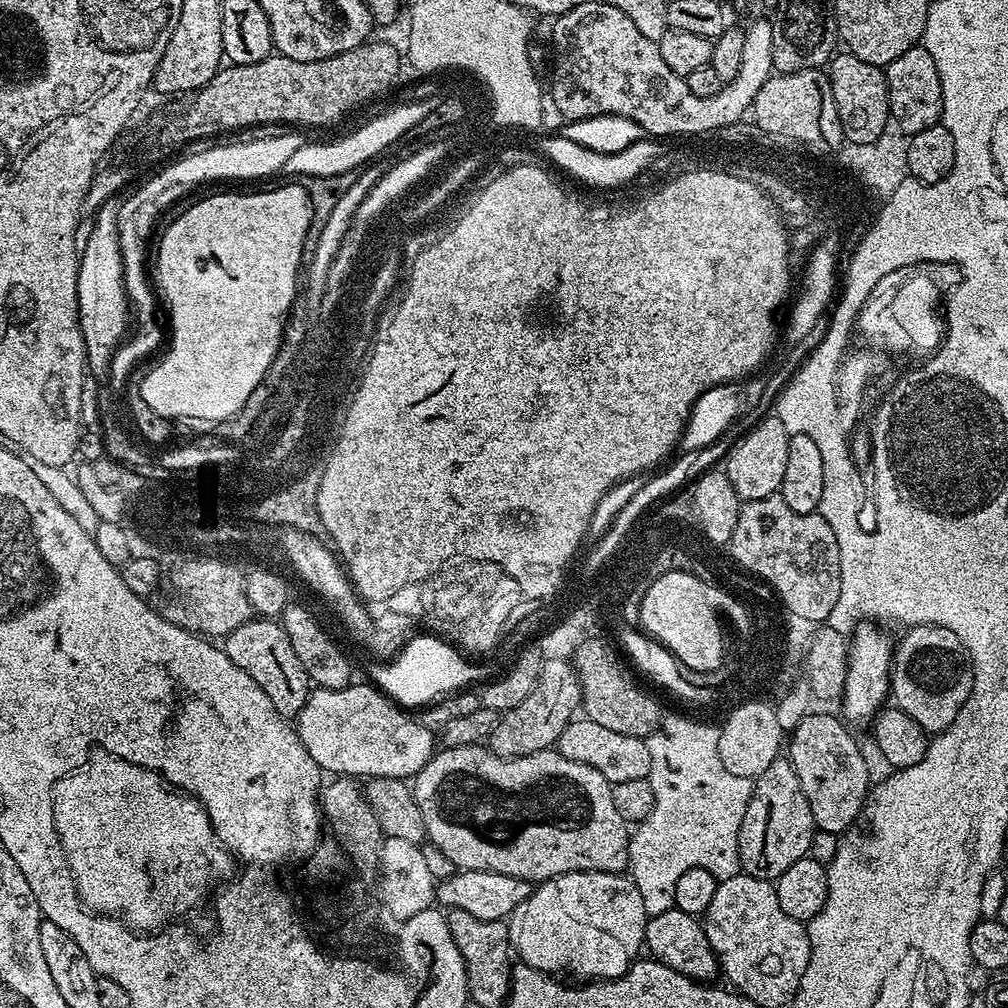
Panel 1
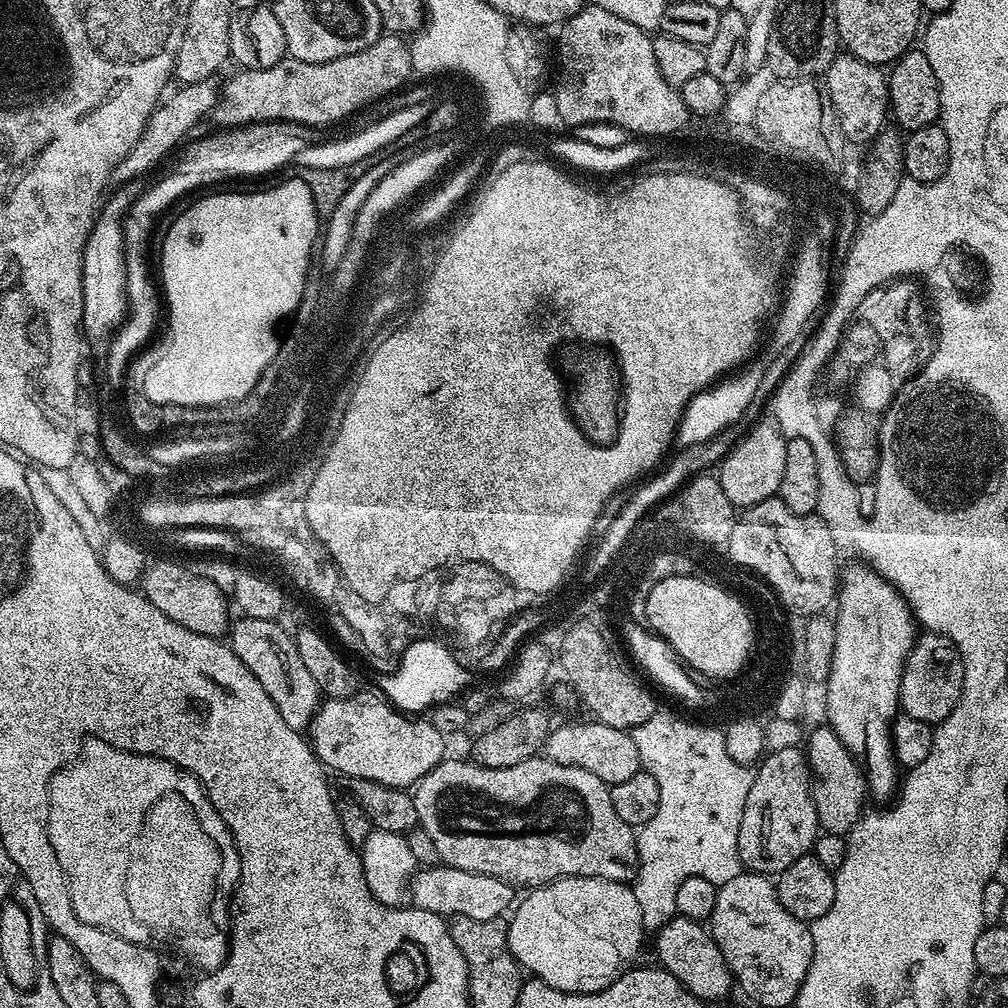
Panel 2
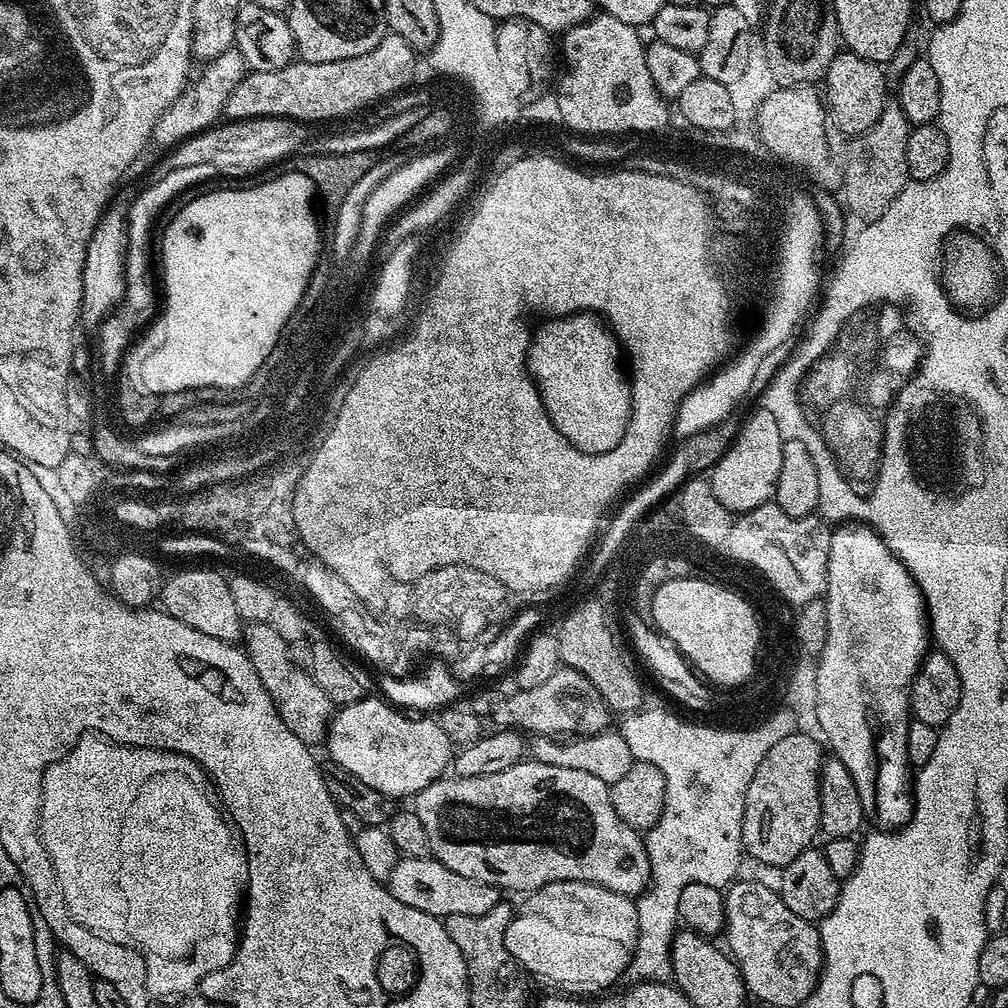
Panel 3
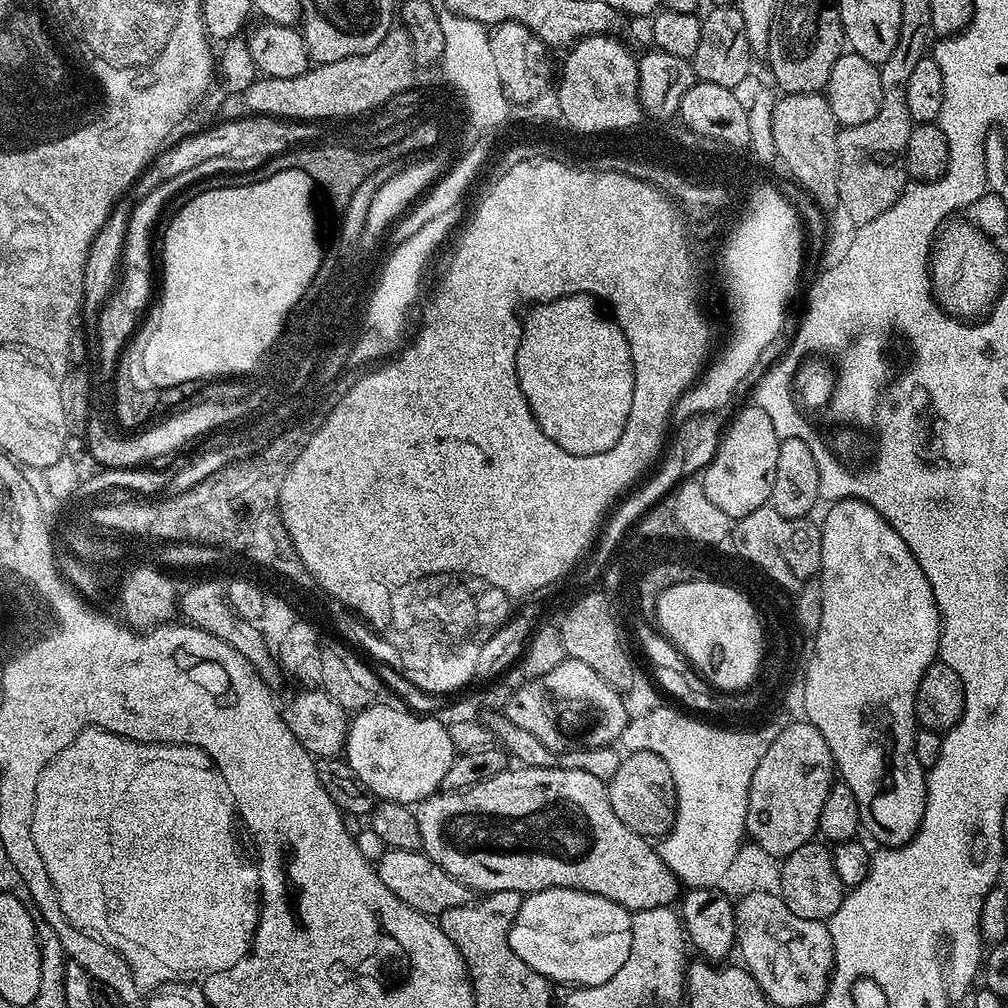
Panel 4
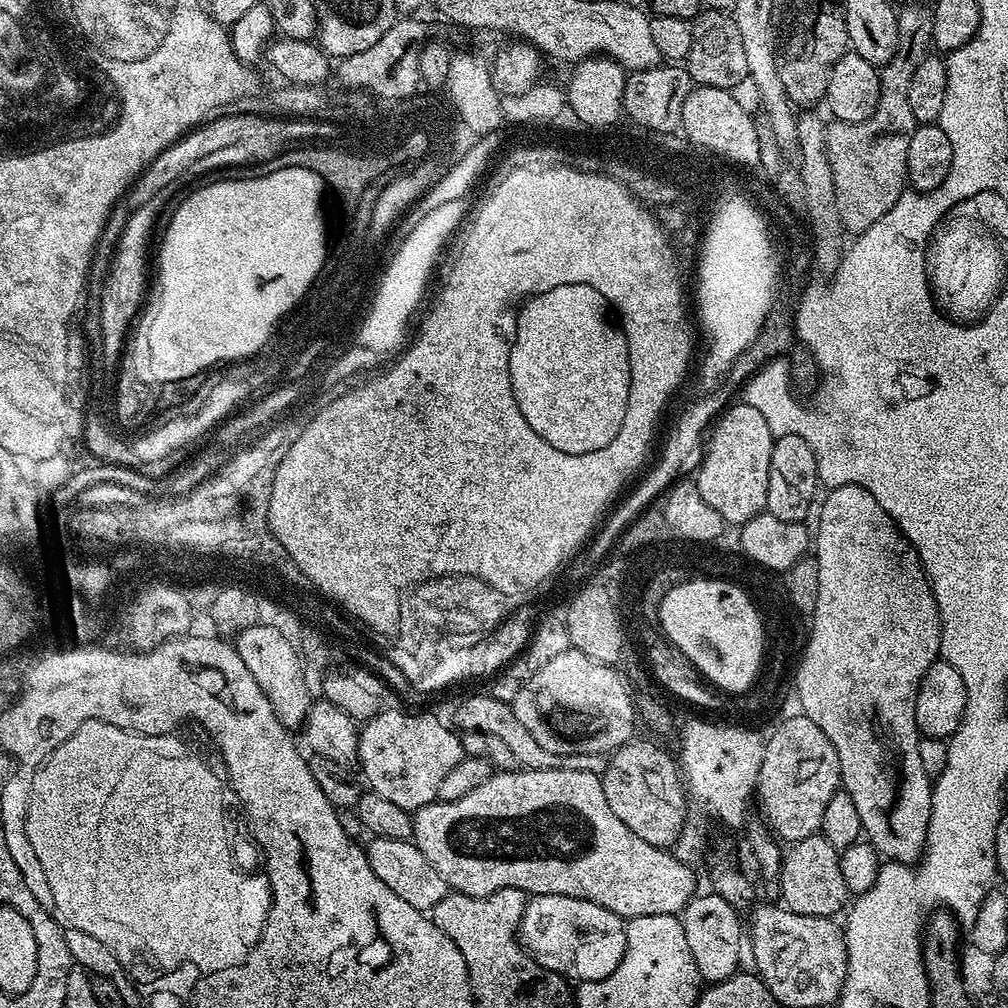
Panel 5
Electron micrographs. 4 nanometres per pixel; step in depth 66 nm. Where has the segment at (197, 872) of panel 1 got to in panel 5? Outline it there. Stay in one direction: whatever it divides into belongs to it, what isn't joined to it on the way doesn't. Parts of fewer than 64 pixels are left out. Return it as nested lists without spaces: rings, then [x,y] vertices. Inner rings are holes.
[[[88,720],[82,726],[78,726],[78,730],[74,730],[74,734],[70,734],[70,738],[66,738],[66,742],[62,742],[62,746],[58,746],[49,754],[48,759],[43,764],[39,765],[31,773],[32,776],[32,793],[27,793],[26,803],[28,805],[28,821],[26,822],[26,834],[30,838],[30,846],[34,846],[34,854],[38,854],[38,862],[42,862],[42,870],[46,870],[46,882],[50,882],[50,894],[54,894],[54,908],[58,913],[59,919],[63,921],[68,928],[77,928],[82,930],[86,934],[90,934],[94,938],[98,938],[98,942],[102,942],[102,946],[106,946],[113,952],[118,958],[118,962],[124,968],[124,971],[128,973],[129,977],[135,978],[135,981],[142,985],[148,983],[154,979],[155,987],[164,987],[169,991],[175,990],[190,990],[192,981],[199,979],[202,976],[208,976],[210,973],[220,973],[222,970],[226,970],[230,966],[238,966],[243,960],[248,957],[248,953],[252,951],[254,945],[260,940],[261,934],[264,932],[264,924],[268,920],[268,911],[272,905],[272,888],[267,884],[261,885],[260,890],[260,902],[246,902],[242,896],[242,889],[244,889],[243,880],[240,878],[232,877],[232,868],[230,867],[227,859],[221,858],[217,862],[214,857],[208,856],[205,860],[192,860],[192,852],[217,852],[218,854],[227,853],[225,847],[224,838],[224,825],[221,823],[220,814],[220,783],[221,777],[216,777],[216,772],[203,760],[200,756],[195,756],[182,741],[179,740],[179,735],[169,734],[167,736],[143,736],[140,732],[131,732],[129,728],[119,728],[114,726],[110,722],[102,722],[101,720]],[[132,855],[132,856],[128,856]],[[196,871],[200,871],[200,877],[195,880],[192,875]],[[196,892],[201,896],[200,901],[195,900]],[[211,896],[216,897],[211,900]],[[60,911],[60,912],[59,912]],[[140,968],[148,968],[145,972],[140,972]],[[140,972],[140,973],[139,973]],[[137,975],[137,976],[136,976]]]

